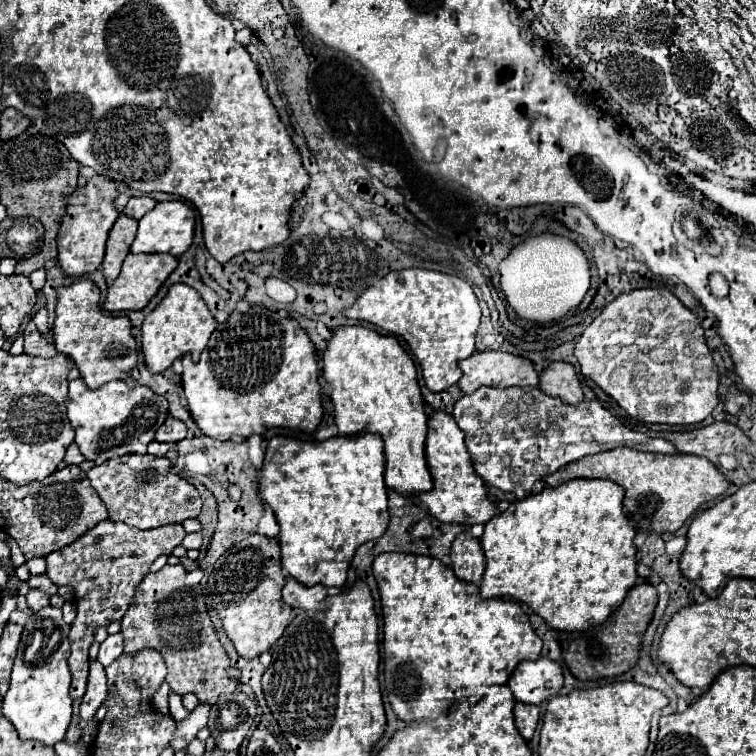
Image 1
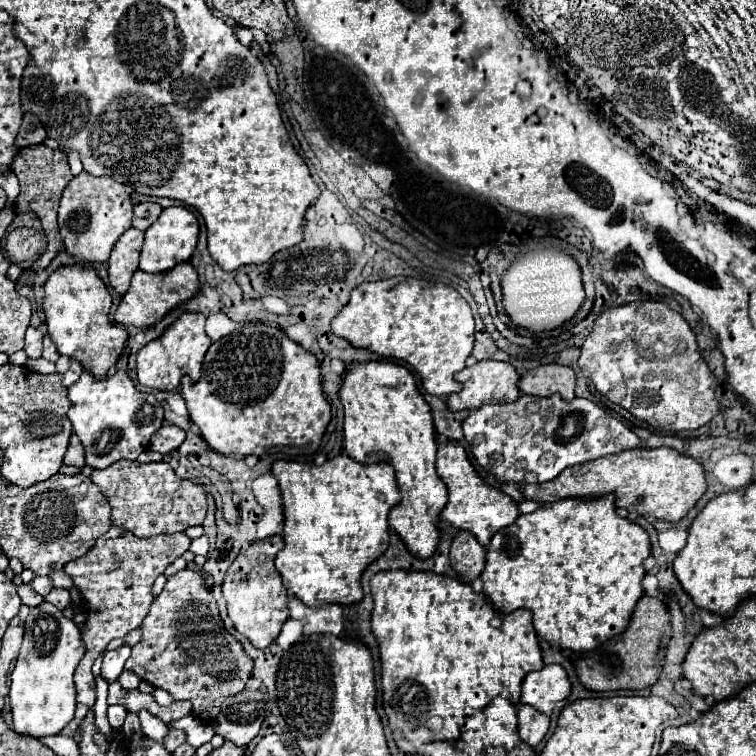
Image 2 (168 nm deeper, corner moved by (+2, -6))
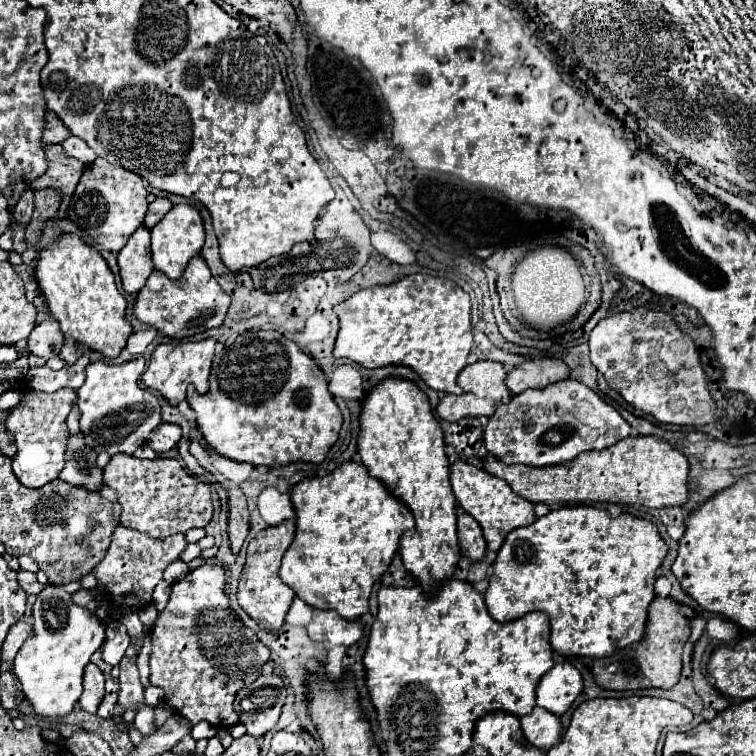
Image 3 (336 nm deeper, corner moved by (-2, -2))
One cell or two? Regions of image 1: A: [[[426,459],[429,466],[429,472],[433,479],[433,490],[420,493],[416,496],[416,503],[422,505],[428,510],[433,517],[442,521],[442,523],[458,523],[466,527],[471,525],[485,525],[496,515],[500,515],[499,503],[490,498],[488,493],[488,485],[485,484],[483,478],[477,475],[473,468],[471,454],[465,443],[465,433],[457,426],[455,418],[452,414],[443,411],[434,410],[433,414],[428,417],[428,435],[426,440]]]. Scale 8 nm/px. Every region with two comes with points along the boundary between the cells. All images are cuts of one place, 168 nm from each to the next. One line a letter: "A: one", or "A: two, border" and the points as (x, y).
A: one

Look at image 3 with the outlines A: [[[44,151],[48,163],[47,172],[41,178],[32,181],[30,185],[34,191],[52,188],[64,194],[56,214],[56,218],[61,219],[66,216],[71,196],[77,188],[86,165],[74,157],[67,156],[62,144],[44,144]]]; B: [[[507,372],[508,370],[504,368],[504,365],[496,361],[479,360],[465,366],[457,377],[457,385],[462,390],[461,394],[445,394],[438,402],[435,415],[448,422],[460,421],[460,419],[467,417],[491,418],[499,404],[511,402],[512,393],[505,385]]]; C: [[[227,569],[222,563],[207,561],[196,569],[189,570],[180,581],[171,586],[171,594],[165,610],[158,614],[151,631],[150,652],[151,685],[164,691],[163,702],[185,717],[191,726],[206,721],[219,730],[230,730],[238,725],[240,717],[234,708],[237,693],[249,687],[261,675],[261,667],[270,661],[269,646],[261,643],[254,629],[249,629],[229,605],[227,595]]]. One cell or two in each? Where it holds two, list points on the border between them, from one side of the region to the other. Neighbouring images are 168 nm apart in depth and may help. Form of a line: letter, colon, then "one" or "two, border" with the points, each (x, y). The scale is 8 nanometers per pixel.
A: one
B: one
C: one

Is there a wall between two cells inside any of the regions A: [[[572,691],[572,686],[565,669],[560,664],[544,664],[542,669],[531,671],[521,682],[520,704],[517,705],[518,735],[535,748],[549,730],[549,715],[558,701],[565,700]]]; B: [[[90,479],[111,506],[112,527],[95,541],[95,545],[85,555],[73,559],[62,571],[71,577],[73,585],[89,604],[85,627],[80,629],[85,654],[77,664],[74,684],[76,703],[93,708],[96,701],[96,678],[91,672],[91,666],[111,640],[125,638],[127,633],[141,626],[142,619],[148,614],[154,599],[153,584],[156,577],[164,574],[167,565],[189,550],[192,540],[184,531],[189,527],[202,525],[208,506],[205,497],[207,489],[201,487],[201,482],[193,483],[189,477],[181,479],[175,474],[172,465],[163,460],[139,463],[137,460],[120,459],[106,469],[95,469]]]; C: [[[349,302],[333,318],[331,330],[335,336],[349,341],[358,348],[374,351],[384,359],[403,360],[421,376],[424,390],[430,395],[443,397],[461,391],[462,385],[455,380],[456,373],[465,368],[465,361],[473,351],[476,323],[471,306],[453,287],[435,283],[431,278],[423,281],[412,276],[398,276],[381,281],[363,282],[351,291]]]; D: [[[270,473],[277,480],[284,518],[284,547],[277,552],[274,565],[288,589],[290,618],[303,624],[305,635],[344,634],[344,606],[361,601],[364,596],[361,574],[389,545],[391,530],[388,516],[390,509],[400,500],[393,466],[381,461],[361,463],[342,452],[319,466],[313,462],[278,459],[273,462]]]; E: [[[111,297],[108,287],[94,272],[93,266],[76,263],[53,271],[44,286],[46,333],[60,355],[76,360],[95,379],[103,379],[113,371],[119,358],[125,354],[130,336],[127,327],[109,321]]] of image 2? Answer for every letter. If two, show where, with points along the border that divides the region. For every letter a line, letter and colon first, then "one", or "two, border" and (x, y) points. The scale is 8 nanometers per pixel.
A: two, border (520, 704), (530, 705), (548, 716)
B: two, border (112, 526), (130, 530), (138, 537), (152, 537), (162, 533), (183, 532)
C: one
D: two, border (289, 595), (297, 596), (309, 606), (333, 602), (343, 606)
E: one

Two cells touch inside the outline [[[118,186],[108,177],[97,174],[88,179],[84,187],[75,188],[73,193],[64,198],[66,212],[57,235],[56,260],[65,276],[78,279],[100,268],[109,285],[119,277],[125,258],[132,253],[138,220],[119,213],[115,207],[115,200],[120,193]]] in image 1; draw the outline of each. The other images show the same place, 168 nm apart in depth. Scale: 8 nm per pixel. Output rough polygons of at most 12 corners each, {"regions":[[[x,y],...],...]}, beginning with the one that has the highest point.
{"regions":[[[103,175],[64,198],[57,235],[65,276],[103,264],[122,215],[118,186]],[[123,214],[107,238],[100,266],[109,285],[117,280],[138,228]]]}

